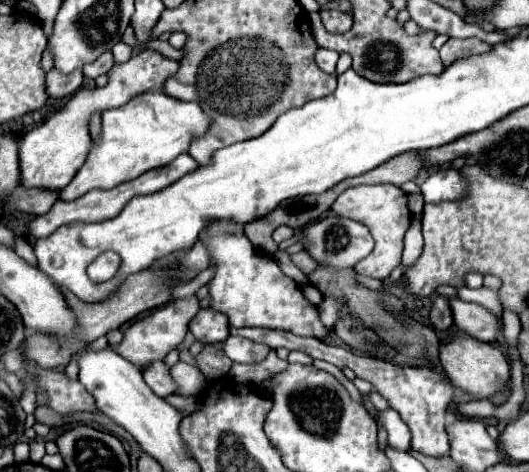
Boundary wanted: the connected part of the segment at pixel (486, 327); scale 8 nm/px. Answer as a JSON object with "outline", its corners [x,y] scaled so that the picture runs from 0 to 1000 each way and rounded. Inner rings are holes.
{"outline":[[[851,633],[851,655],[866,697],[907,722],[938,722],[938,706],[949,697],[941,676],[915,650],[900,642],[881,642],[870,633]]]}

